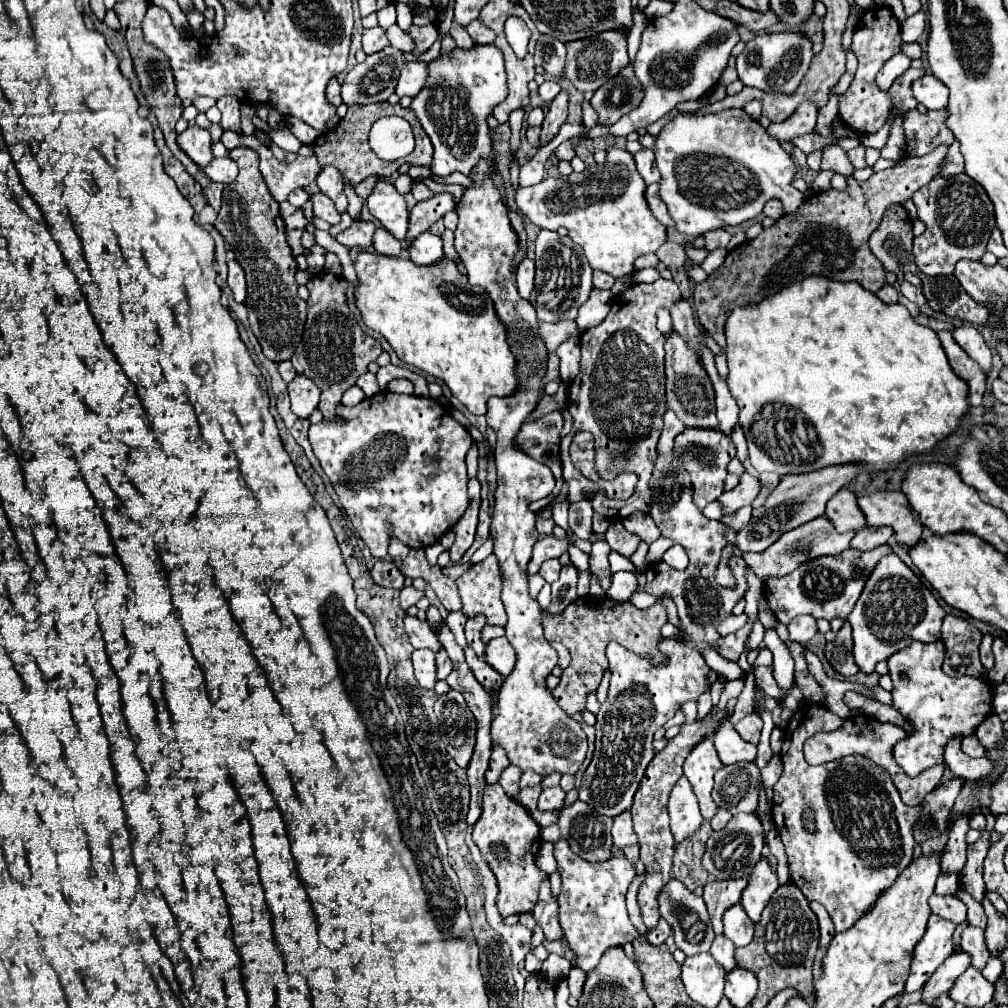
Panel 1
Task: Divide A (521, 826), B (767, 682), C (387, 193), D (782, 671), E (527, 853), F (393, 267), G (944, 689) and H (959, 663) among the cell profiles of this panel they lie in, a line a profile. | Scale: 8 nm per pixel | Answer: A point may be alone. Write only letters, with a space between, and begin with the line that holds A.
A E
B
C
D
F
G
H

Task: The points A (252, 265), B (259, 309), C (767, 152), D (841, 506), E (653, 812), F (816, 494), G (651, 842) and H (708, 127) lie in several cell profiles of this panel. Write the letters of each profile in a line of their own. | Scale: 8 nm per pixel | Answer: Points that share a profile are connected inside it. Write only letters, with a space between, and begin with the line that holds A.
A B
C H
D
E G
F

